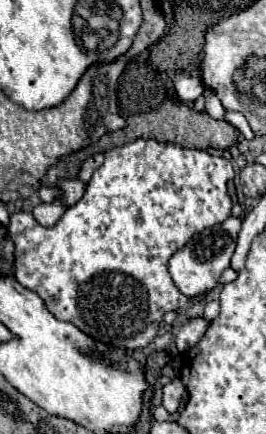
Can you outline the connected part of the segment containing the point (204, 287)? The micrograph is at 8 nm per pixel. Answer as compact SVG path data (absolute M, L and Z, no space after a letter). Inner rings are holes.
M230 216L222 224L210 226L204 232L192 236L192 240L170 258L170 274L182 294L186 294L188 298L196 298L196 296L208 294L218 286L220 274L226 268L230 268L230 256L234 254L234 244L240 232L240 224L242 224L240 218Z

